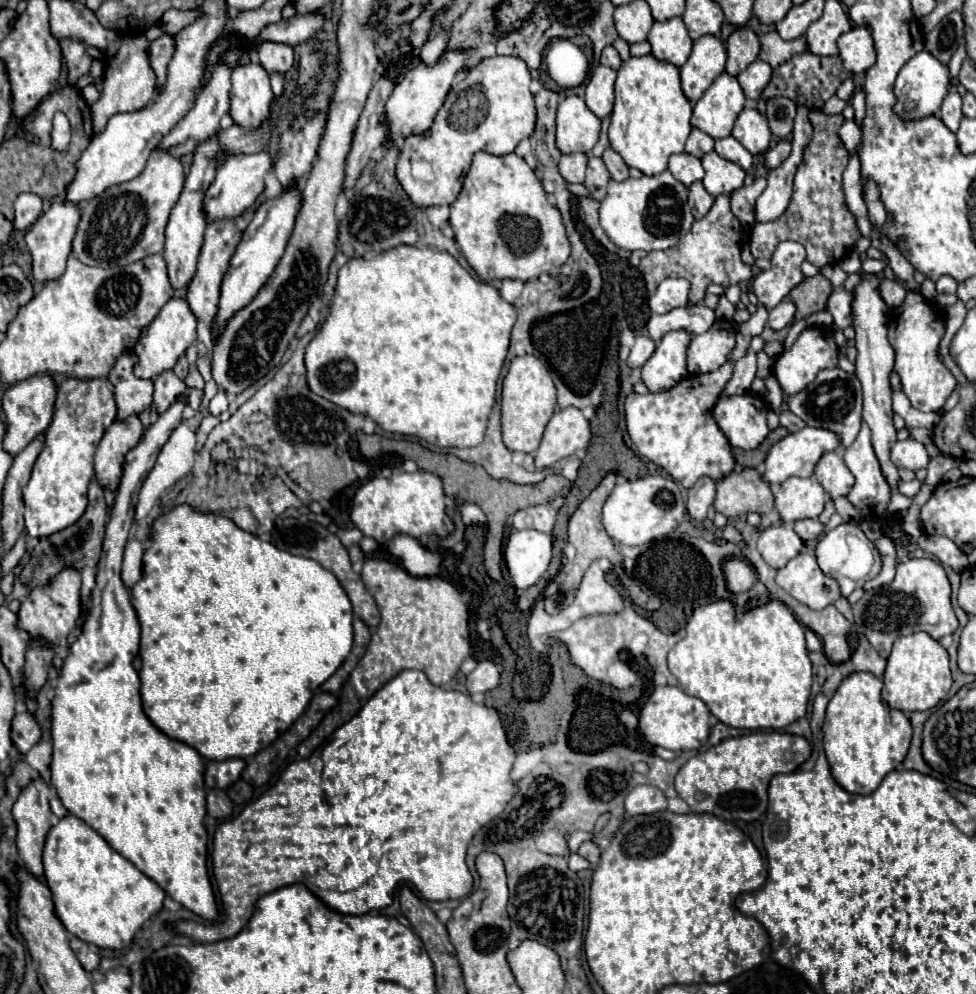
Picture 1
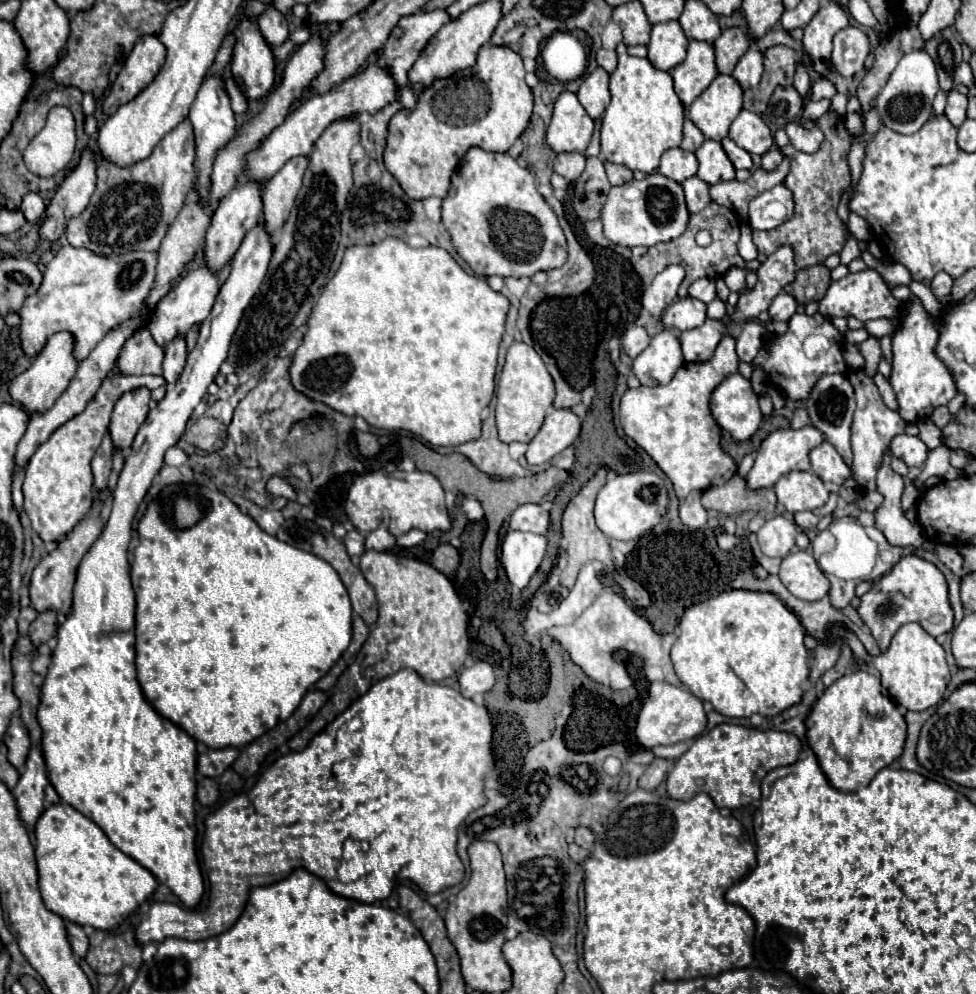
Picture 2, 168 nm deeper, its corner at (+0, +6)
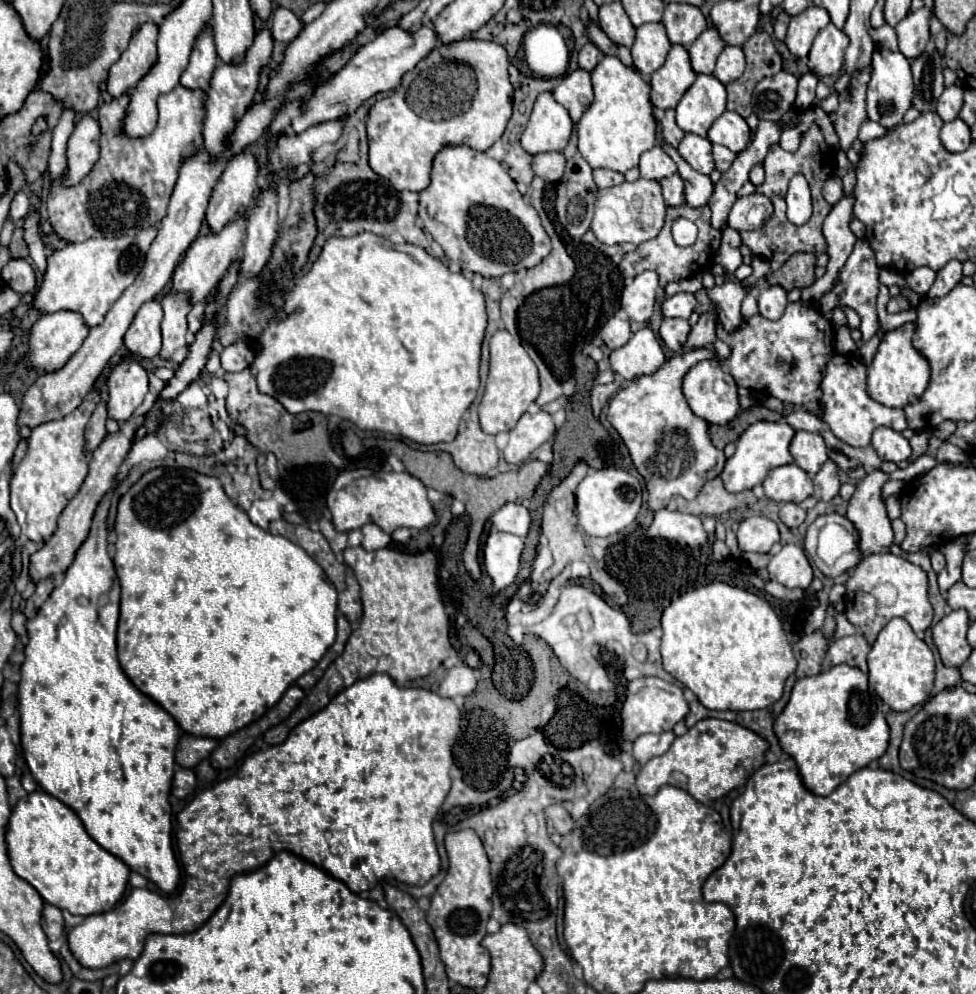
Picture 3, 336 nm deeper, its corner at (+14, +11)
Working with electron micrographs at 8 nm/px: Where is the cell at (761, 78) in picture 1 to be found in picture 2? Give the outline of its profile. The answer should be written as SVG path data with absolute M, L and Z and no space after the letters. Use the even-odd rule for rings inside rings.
M752 45L742 57L740 61L736 63L736 69L732 73L732 77L740 83L742 89L750 89L750 87L756 87L760 83L760 77L762 77L762 53L756 45Z

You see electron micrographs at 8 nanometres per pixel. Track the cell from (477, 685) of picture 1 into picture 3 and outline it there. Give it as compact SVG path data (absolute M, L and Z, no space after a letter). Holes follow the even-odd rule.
M460 664L460 666L454 666L448 670L446 678L440 682L440 688L438 688L438 694L440 696L446 696L446 698L454 698L454 696L468 696L474 688L476 688L476 672L466 666L466 664Z

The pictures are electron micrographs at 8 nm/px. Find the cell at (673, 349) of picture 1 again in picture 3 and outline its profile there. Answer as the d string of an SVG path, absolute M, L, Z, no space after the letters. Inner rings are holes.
M646 326L632 334L630 342L610 354L610 364L616 374L626 380L654 374L666 362L662 344L654 336L654 332Z

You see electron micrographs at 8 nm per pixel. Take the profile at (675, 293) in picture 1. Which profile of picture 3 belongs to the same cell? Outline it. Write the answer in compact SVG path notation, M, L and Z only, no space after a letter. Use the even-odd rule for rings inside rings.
M646 270L634 278L622 292L622 310L634 322L648 322L654 312L658 292L658 274L654 270Z

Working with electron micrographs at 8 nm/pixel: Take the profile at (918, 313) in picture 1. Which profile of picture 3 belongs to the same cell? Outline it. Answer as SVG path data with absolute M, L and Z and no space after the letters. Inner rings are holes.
M914 322L888 330L882 336L882 342L878 346L874 360L868 366L868 394L876 402L888 408L904 408L908 404L918 402L918 398L922 398L922 394L926 392L926 386L930 384L930 364L912 346L914 330L916 330Z

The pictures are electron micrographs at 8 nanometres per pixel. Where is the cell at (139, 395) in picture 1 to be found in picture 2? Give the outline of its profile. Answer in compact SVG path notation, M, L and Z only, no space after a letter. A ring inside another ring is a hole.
M142 327L124 345L118 357L118 367L122 375L144 375L144 373L160 375L162 361L164 361L164 347L154 341L148 327Z

